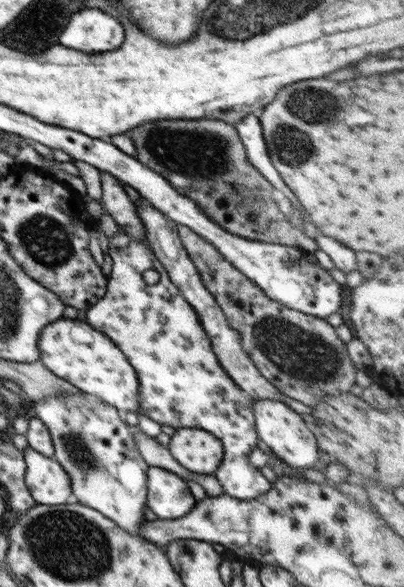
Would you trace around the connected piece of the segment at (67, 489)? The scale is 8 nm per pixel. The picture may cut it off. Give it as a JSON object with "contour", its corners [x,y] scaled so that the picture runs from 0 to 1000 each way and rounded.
{"contour":[[[74,760],[57,767],[57,775],[64,789],[64,830],[94,859],[134,862],[191,855],[171,807],[141,784],[89,770]]]}

